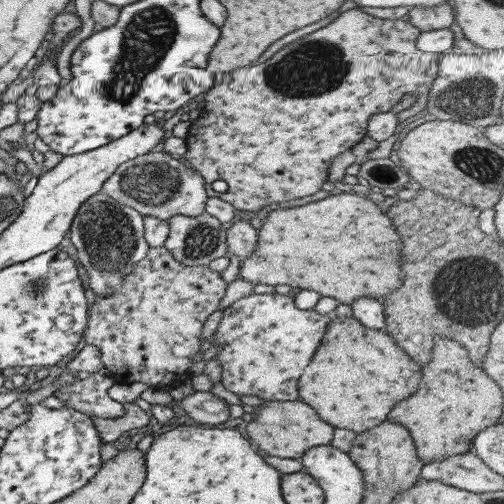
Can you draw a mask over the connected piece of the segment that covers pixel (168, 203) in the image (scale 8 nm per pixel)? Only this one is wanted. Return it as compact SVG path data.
M159 151L145 153L120 164L103 182L100 192L119 204L136 210L141 216L167 221L175 214L195 218L203 213L208 198L204 187L204 178L201 178L196 170L186 168L180 158L174 159L171 155Z

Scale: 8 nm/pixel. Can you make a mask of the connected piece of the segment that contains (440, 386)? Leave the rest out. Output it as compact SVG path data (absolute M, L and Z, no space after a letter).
M435 338L431 356L431 362L421 370L419 390L395 404L386 416L389 422L401 424L411 434L423 465L470 451L475 434L497 424L503 413L503 396L497 384L469 362L467 352L459 344Z

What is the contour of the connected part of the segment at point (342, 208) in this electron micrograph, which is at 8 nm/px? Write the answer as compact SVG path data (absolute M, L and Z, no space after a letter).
M341 192L299 208L275 210L265 218L256 235L253 252L241 260L236 274L237 278L253 285L287 284L291 288L313 290L319 297L333 298L338 304L351 305L353 300L363 296L381 300L403 282L403 274L399 274L399 234L393 230L391 220L365 197Z

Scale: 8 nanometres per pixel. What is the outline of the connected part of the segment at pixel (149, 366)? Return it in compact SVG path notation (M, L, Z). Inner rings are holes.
M164 246L148 247L145 256L135 264L129 274L125 274L121 286L115 290L115 293L108 295L106 298L96 297L94 304L88 308L88 320L85 331L83 332L83 340L85 340L85 344L93 345L99 349L101 365L105 370L111 371L115 383L123 382L125 385L128 385L132 382L143 382L148 386L160 388L173 386L182 380L185 381L190 378L189 368L191 368L191 364L193 364L193 356L205 346L201 338L201 328L203 328L203 323L207 316L218 309L218 304L224 296L227 284L228 283L221 278L220 273L211 270L208 265L183 266L183 264L177 262L177 260L171 256L171 253L167 252Z

